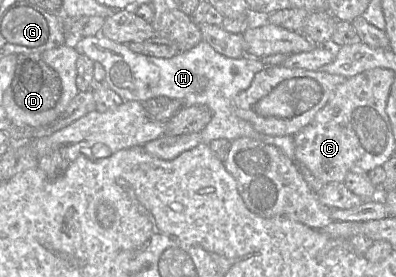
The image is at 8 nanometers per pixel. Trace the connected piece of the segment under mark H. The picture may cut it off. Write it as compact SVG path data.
M101 34L84 37L74 42L78 54L99 62L105 69L104 83L123 101L145 102L156 97L180 100L182 107L205 105L212 114L210 122L200 132L201 143L210 144L217 139L230 142L241 137L258 136L252 125L240 119L234 112L235 97L246 90L254 76L264 68L258 58L244 55L233 59L216 52L202 40L192 49L171 58L157 58L135 53L127 44L117 43Z

